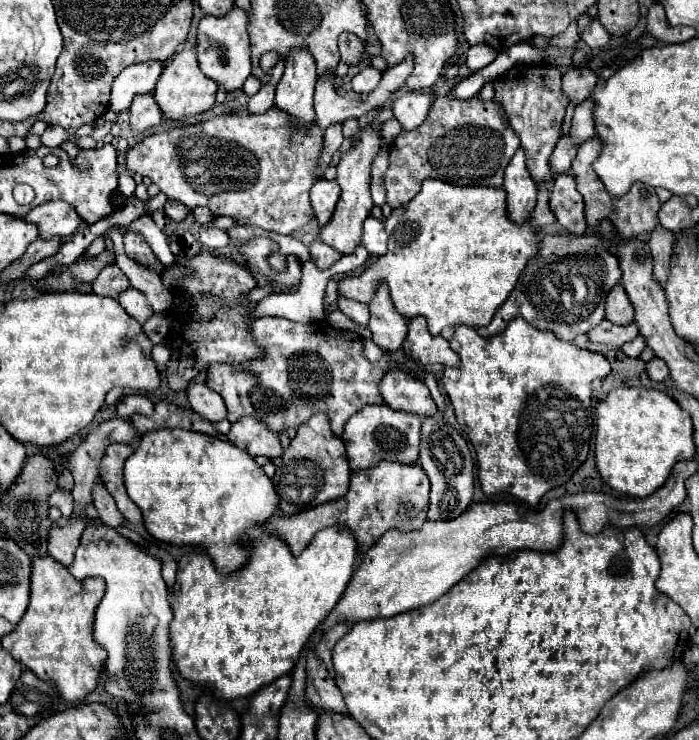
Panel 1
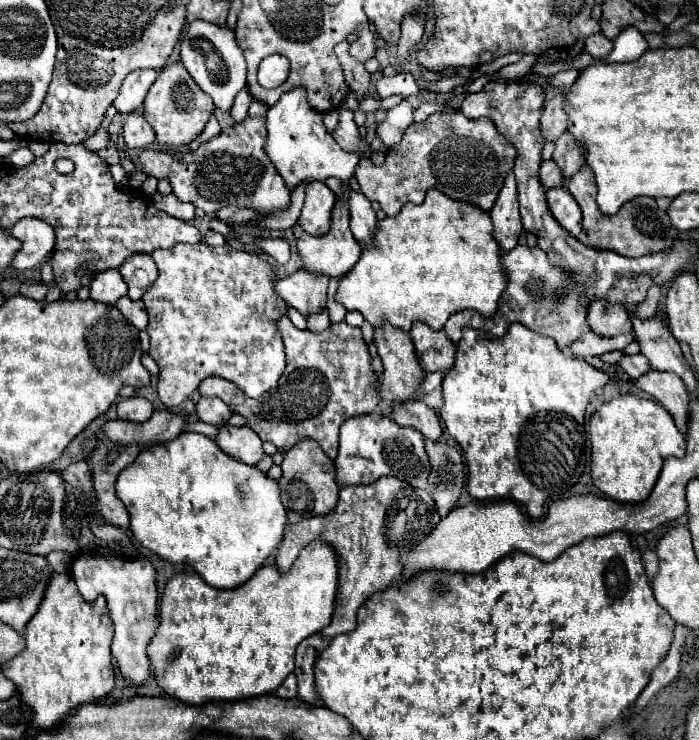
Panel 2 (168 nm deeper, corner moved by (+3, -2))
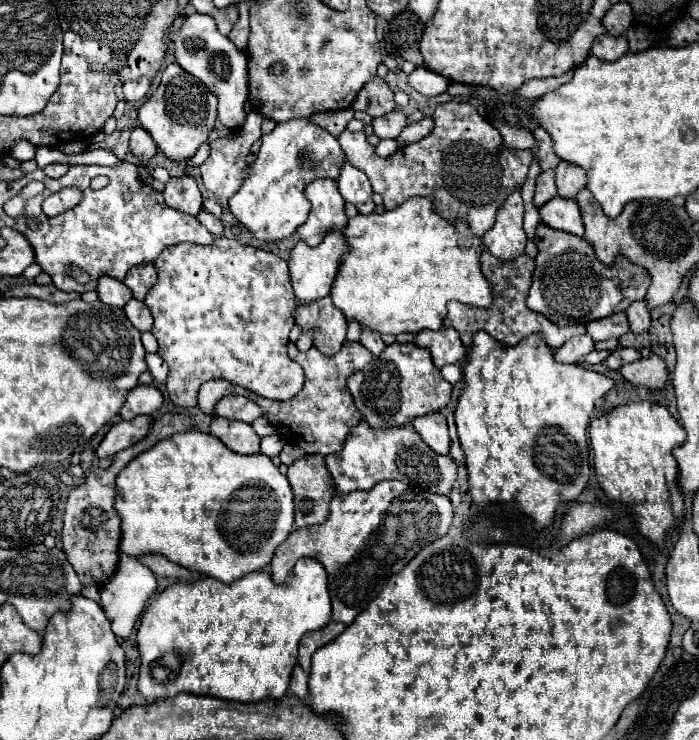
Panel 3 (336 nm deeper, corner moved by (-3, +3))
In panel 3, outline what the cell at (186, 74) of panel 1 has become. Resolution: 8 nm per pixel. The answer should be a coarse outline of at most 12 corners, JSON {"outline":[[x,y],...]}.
{"outline":[[170,64],[138,108],[158,148],[186,160],[210,138],[218,98]]}

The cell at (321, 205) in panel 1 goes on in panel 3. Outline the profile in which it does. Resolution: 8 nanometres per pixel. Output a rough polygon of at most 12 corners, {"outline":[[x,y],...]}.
{"outline":[[314,180],[304,194],[312,210],[296,230],[316,246],[346,228],[344,198],[334,180]]}

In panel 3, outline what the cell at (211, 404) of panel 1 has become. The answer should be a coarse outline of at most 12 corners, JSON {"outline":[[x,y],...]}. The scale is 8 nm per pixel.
{"outline":[[224,396],[214,416],[252,422],[262,410],[246,396]]}

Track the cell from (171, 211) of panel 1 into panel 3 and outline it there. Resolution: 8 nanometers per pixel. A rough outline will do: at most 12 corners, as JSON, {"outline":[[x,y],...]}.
{"outline":[[170,178],[162,192],[174,210],[198,216],[196,178]]}

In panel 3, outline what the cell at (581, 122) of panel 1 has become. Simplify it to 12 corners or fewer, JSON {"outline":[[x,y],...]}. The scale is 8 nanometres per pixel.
{"outline":[[556,166],[558,196],[576,198],[588,182],[580,166]]}

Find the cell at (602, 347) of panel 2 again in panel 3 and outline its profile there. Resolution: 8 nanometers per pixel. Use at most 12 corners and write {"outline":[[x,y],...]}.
{"outline":[[590,334],[570,338],[554,352],[558,362],[582,364],[594,350]]}

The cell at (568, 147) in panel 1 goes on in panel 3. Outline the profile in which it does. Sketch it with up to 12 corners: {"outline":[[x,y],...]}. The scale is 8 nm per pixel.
{"outline":[[540,172],[534,204],[540,208],[556,196],[556,172]]}

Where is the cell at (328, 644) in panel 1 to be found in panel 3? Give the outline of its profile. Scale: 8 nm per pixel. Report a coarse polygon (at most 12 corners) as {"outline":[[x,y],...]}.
{"outline":[[384,480],[336,494],[270,566],[328,572],[332,620],[352,624],[424,546],[446,496]]}

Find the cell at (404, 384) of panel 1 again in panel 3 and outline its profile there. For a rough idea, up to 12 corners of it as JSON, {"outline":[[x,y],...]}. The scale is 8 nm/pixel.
{"outline":[[442,412],[414,418],[410,424],[434,452],[448,454]]}

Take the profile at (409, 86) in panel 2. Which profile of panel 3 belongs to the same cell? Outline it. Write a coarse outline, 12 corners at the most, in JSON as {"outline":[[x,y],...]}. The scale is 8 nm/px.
{"outline":[[426,68],[408,74],[408,86],[424,96],[446,92],[448,78]]}

